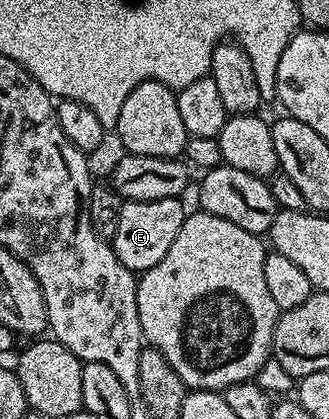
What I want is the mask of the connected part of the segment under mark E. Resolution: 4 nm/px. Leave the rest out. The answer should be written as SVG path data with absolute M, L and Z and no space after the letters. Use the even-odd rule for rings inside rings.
M179 196L154 199L148 202L125 200L120 207L118 227L110 239L116 257L127 269L139 275L150 267L162 263L166 251L174 244L178 231L182 231L182 223L186 216L186 208Z

